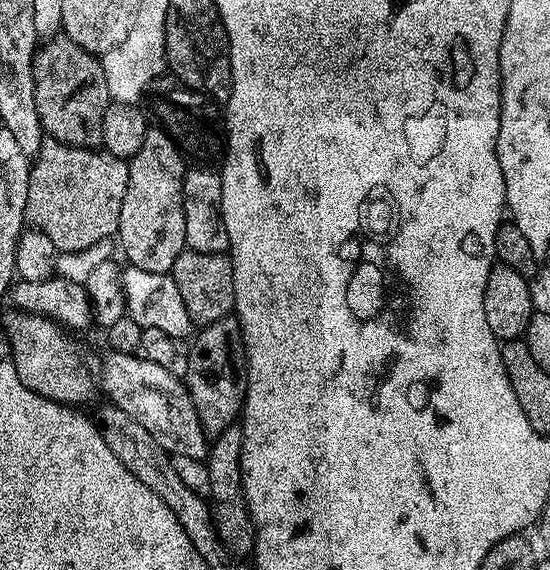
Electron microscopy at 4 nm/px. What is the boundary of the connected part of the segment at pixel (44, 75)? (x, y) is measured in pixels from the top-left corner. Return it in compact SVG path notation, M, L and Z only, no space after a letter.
M55 39L44 45L47 46L36 52L33 63L37 115L44 134L50 140L73 149L98 150L103 144L102 119L112 104L102 60L66 39Z

